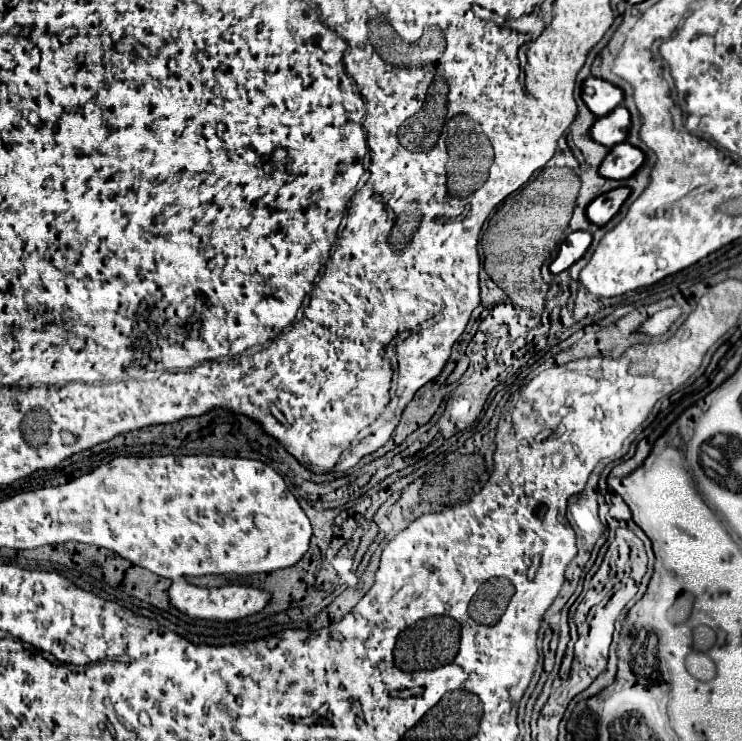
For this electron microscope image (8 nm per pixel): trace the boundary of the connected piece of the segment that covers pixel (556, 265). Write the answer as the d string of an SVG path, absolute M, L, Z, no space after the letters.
M571 232L565 238L565 242L559 246L559 252L557 252L555 260L549 264L549 272L559 274L559 272L567 270L573 262L577 262L585 254L589 244L591 244L589 232Z

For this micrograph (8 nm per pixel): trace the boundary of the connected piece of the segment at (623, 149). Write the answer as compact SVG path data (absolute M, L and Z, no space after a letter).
M621 142L609 150L599 166L599 174L609 180L625 180L643 164L643 160L645 156L641 150L637 150L629 142Z

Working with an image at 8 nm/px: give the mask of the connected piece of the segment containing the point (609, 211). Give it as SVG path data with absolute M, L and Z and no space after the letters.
M615 188L615 190L609 190L605 194L599 194L587 206L587 220L591 224L603 226L605 222L609 222L617 214L617 210L621 208L621 204L625 202L627 196L629 196L629 188Z

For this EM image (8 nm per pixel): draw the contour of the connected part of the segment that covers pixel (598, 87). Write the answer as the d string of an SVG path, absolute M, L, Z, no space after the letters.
M585 78L583 82L583 94L581 94L585 106L595 114L595 116L605 116L609 114L613 108L617 108L623 100L623 92L609 84L609 82L603 82L601 78Z

